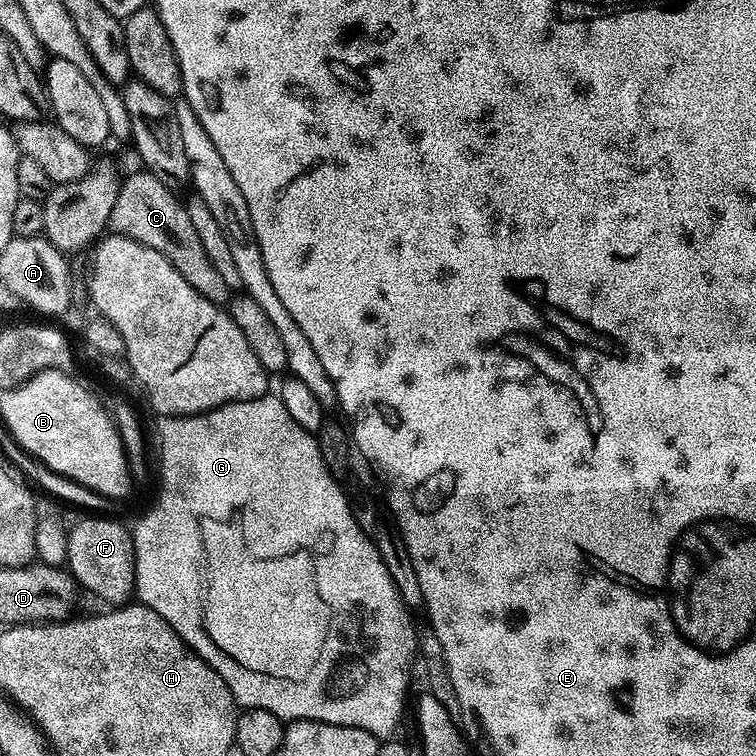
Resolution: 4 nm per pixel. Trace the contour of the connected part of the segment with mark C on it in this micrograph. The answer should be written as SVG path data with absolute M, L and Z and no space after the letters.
M146 170L132 172L127 177L123 177L118 194L118 202L114 202L114 210L110 210L108 228L115 235L129 236L132 240L139 240L140 243L158 250L172 263L174 270L202 294L210 302L224 306L230 299L230 289L226 282L222 282L222 277L218 275L218 270L214 270L214 265L206 255L206 249L202 246L202 241L198 238L198 233L194 231L194 226L190 223L190 214L186 214L184 209L185 201L179 200L177 193L171 188L167 188L154 174Z

